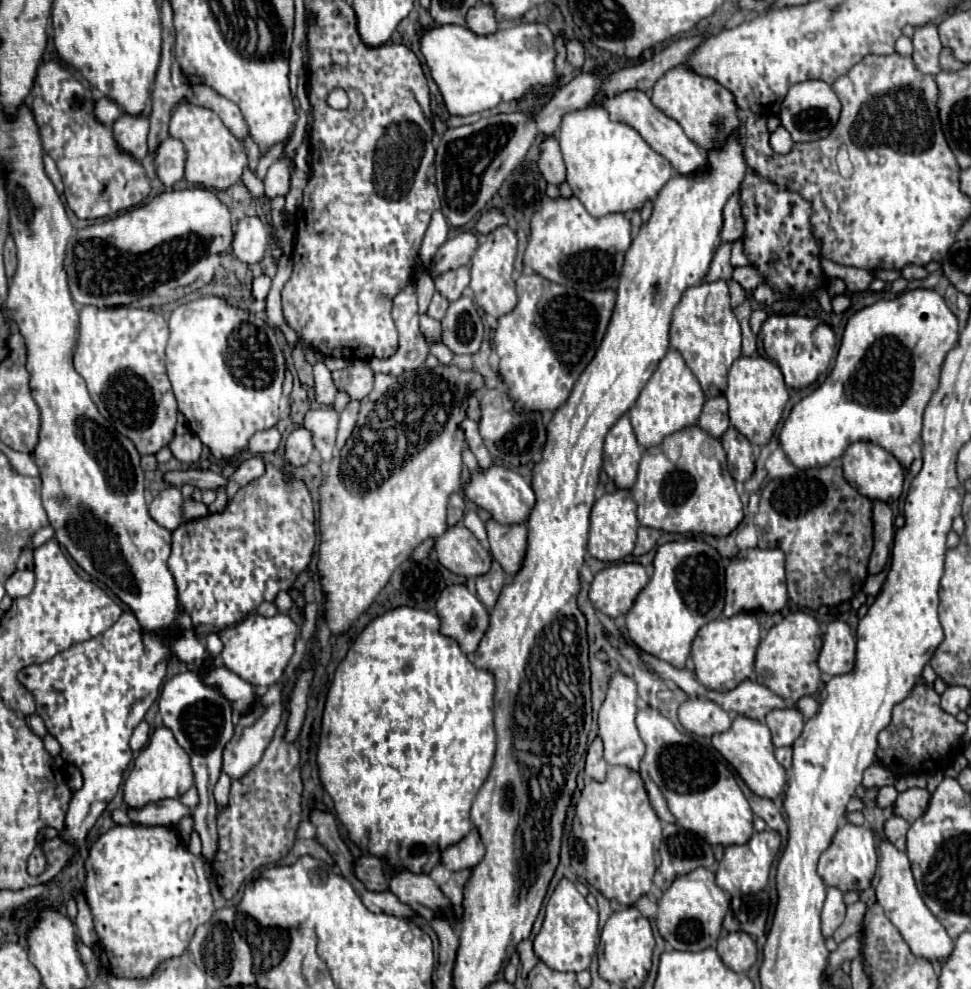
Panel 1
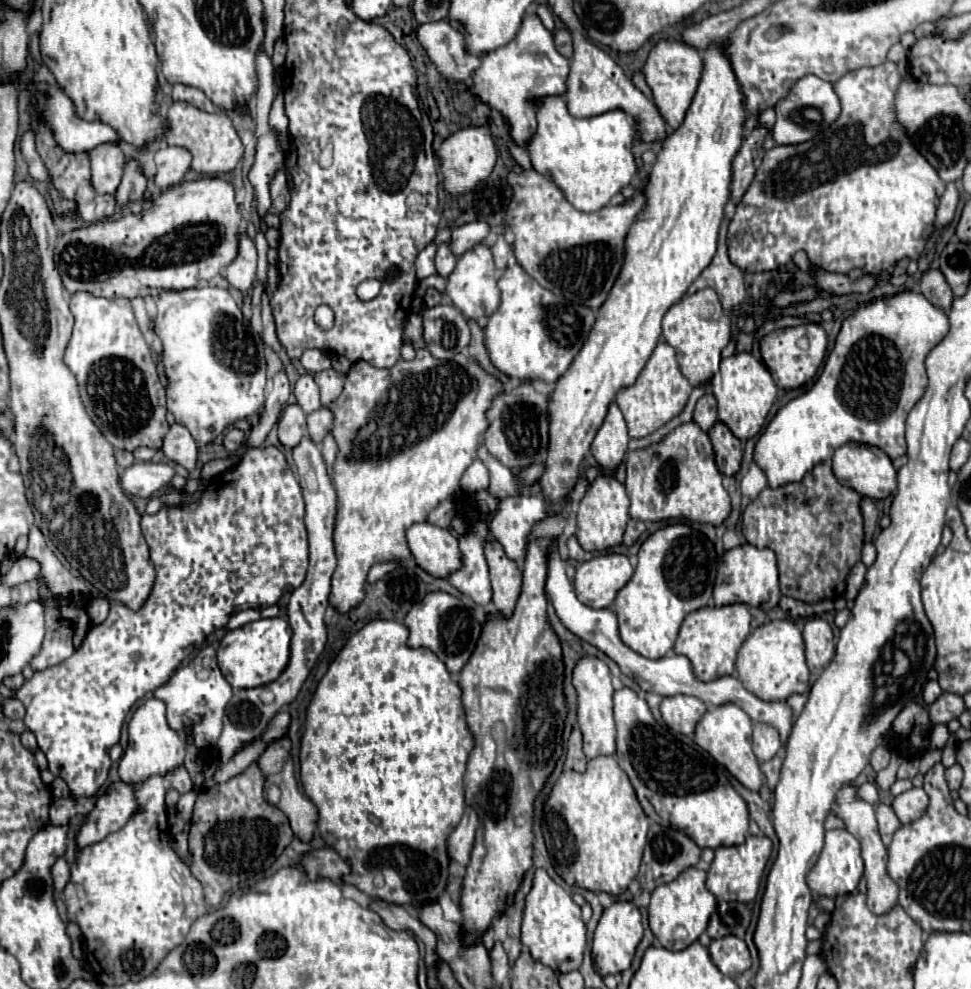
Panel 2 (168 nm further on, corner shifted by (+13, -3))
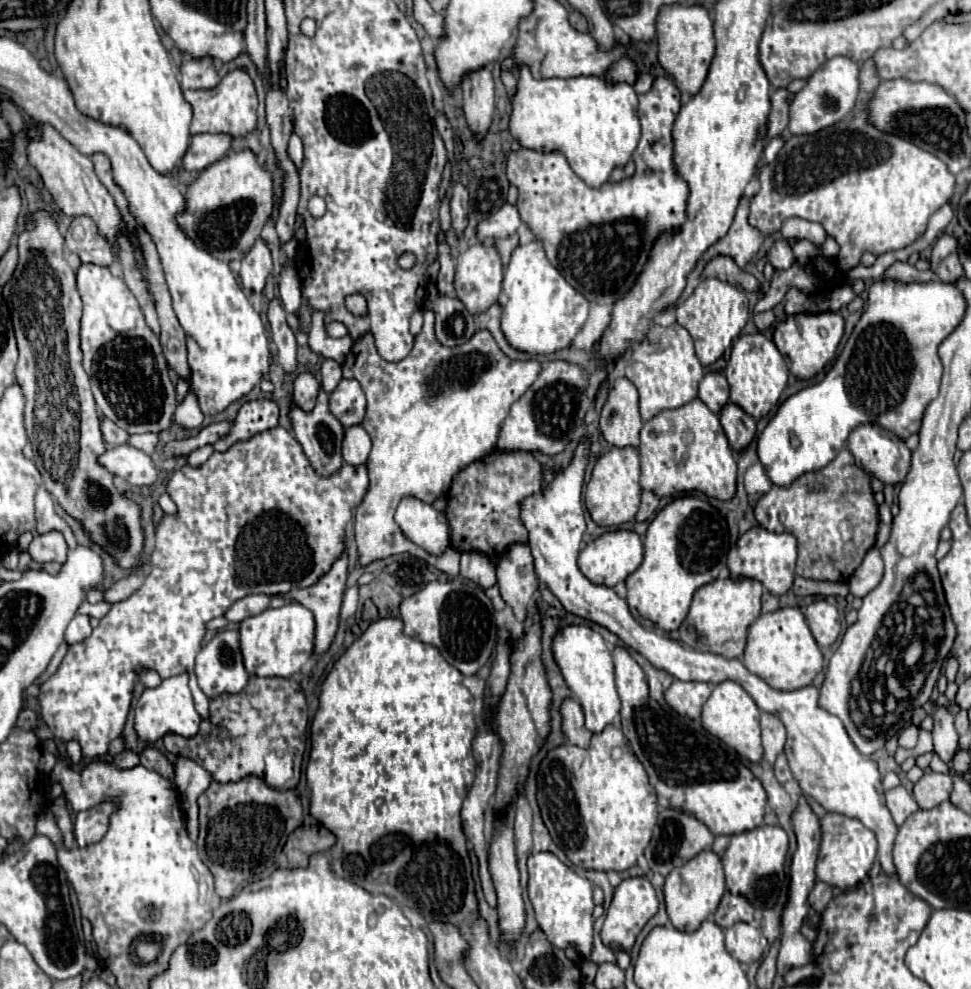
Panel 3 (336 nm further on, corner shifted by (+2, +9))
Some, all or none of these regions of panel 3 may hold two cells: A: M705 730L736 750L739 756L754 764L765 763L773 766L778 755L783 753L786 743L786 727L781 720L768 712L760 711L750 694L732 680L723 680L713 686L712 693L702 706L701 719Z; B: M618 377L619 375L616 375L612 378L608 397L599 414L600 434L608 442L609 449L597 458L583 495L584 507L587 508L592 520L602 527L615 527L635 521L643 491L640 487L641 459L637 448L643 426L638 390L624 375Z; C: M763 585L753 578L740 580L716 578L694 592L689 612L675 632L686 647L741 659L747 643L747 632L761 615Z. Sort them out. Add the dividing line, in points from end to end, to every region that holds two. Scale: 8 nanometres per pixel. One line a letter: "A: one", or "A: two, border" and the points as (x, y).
A: two, border (761, 711), (759, 725), (763, 760)
B: two, border (609, 445), (618, 445), (620, 447), (633, 445), (636, 447)
C: one

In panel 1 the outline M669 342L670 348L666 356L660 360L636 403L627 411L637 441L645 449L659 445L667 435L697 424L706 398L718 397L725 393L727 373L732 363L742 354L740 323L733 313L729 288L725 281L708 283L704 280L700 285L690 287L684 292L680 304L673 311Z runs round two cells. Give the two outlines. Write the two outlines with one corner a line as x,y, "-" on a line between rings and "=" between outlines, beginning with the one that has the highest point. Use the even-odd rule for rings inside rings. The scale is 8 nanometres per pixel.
725,281
704,282
684,292
680,304
673,311
669,331
670,348
682,354
687,367
698,379
707,398
725,393
727,373
742,354
742,332
=
669,348
666,356
657,365
652,378
646,382
636,403
627,411
638,443
648,449
662,443
667,435
697,424
706,398
698,379
687,367
682,354

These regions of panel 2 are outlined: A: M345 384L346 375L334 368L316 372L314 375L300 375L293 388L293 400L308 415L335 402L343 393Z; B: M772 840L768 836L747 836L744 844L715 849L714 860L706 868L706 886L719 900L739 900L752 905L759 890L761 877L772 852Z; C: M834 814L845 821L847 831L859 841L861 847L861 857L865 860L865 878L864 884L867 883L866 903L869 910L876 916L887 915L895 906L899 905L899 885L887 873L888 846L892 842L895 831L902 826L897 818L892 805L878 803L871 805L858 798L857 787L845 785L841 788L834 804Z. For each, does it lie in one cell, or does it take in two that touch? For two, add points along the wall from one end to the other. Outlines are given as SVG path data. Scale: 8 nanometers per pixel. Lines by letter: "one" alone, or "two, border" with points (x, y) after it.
A: two, border (314, 375), (313, 379), (318, 387), (320, 401), (323, 406)
B: one
C: two, border (875, 806), (874, 813), (878, 834), (887, 847)

